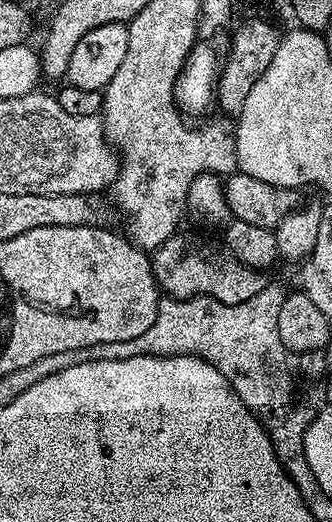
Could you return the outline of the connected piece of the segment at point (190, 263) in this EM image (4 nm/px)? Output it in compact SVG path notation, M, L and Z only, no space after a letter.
M184 232L173 234L165 241L158 250L152 251L151 261L153 263L153 275L158 287L168 297L171 298L214 298L223 304L243 304L251 300L267 285L267 278L264 278L260 269L248 266L240 262L224 245L216 246L213 242L208 242L205 238L200 238L197 234L185 235Z

